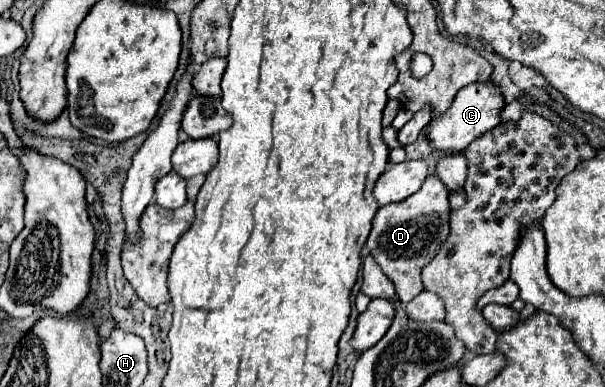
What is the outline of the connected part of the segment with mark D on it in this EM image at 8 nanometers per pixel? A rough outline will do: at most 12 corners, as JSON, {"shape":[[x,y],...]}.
{"shape":[[429,176],[385,204],[367,238],[405,306],[449,236],[449,192]]}

